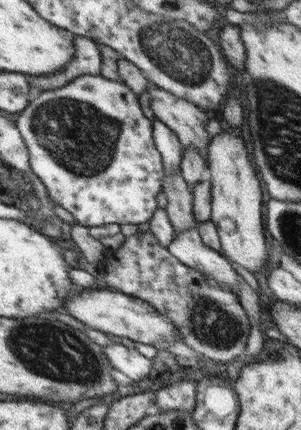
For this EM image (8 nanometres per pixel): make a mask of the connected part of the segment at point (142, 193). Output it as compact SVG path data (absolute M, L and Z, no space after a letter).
M83 75L76 78L67 86L58 88L57 90L48 90L38 93L34 96L32 103L20 114L19 129L22 131L23 137L27 142L27 147L31 150L31 164L35 167L35 172L42 178L43 183L49 188L51 197L58 202L63 208L74 215L74 218L82 225L105 226L107 224L143 224L150 222L159 209L160 192L165 193L165 180L168 172L166 171L166 162L163 154L159 151L155 139L155 124L151 122L141 108L139 95L125 82L121 83L117 80L105 78L102 75Z

